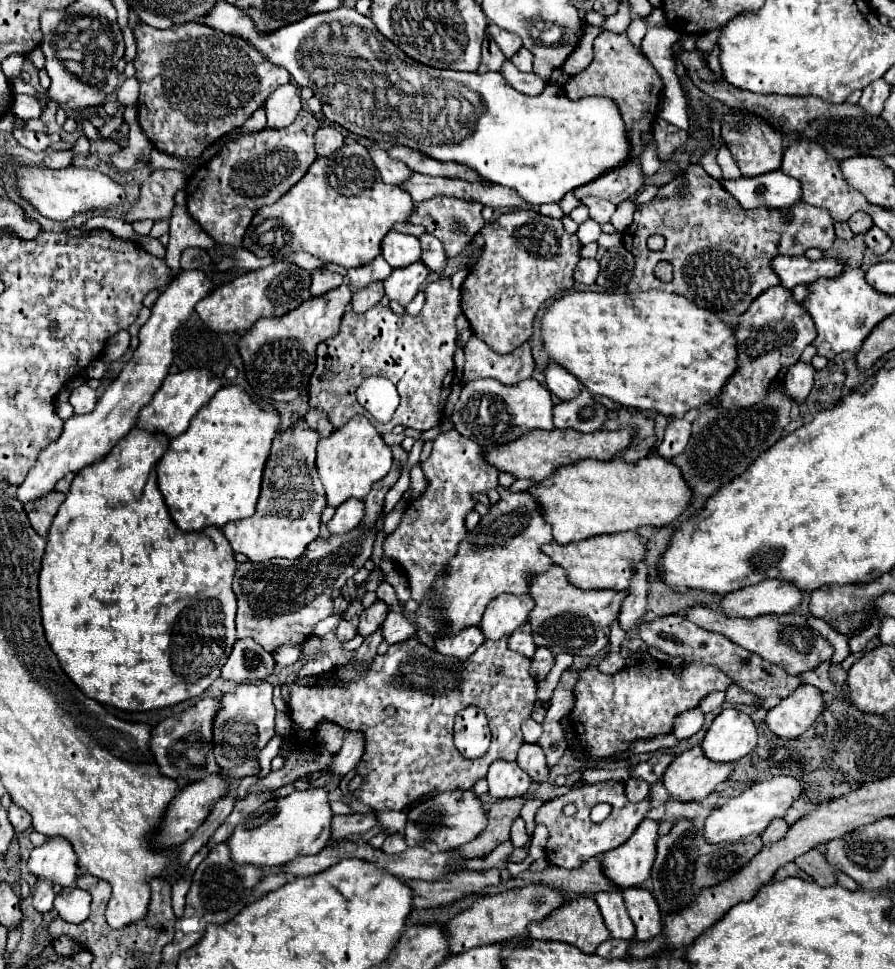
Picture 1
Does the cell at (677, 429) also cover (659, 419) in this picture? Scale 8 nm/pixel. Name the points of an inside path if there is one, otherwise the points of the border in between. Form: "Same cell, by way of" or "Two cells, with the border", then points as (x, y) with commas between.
Two cells, with the border (655, 451), (657, 450), (657, 447), (663, 442), (666, 428), (668, 427), (668, 424), (672, 422), (673, 417)

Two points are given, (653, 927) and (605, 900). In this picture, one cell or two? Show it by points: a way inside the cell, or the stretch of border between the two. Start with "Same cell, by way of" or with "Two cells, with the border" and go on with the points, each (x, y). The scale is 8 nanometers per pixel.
Two cells, with the border (622, 890), (622, 896), (624, 897), (624, 902), (626, 903), (627, 913), (630, 915), (631, 921), (634, 922), (635, 939)

